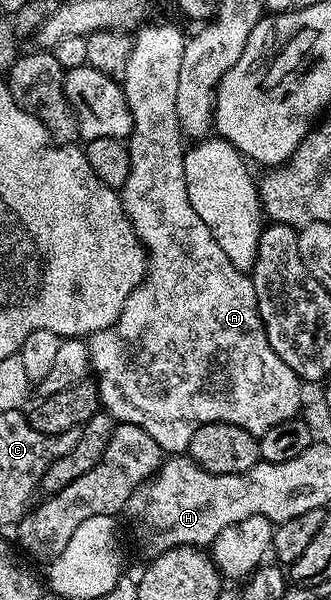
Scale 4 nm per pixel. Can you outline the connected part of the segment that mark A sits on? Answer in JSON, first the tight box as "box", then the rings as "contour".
{"box":[86,22,302,454],"contour":[[[164,22],[147,24],[135,29],[132,36],[130,62],[126,64],[126,70],[122,77],[122,87],[132,115],[132,132],[126,137],[130,154],[130,178],[126,178],[124,187],[119,189],[118,195],[124,207],[124,213],[128,216],[128,221],[134,226],[140,241],[144,243],[144,251],[148,254],[148,270],[144,274],[143,282],[133,288],[126,298],[117,320],[106,330],[93,332],[91,336],[87,337],[86,343],[90,350],[90,362],[92,363],[90,372],[94,377],[96,389],[100,392],[103,411],[108,412],[116,422],[133,424],[146,430],[146,434],[150,434],[150,438],[154,438],[154,442],[158,442],[158,446],[165,453],[184,454],[187,453],[190,438],[194,438],[194,430],[198,430],[198,426],[206,426],[210,422],[226,422],[230,426],[242,426],[242,430],[259,438],[266,430],[270,430],[270,426],[278,426],[278,422],[293,419],[299,413],[296,411],[300,408],[302,381],[299,376],[294,374],[294,370],[290,370],[290,366],[286,366],[286,362],[282,362],[282,358],[278,358],[278,354],[274,354],[274,346],[270,346],[270,338],[266,338],[266,330],[262,326],[262,318],[258,314],[258,302],[254,298],[251,275],[247,272],[239,272],[234,266],[234,262],[230,262],[230,258],[226,258],[225,252],[218,247],[218,242],[214,242],[210,230],[206,230],[206,222],[202,222],[202,218],[198,218],[194,206],[190,206],[190,194],[186,194],[186,170],[184,169],[186,144],[177,116],[179,67],[182,66],[186,36],[172,24]]]}

